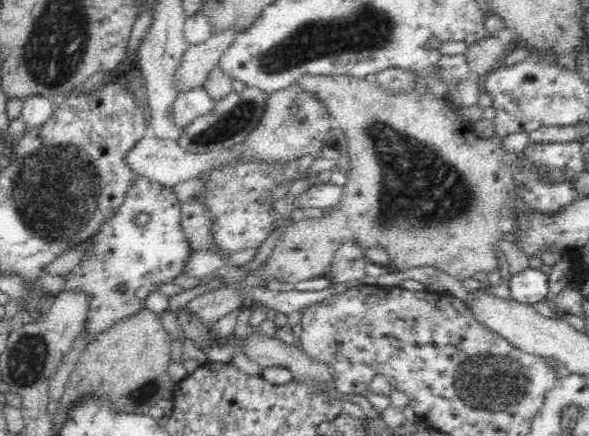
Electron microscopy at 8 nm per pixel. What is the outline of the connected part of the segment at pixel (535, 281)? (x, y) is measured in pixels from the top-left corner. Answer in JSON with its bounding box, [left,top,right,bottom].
[510,267,548,305]

